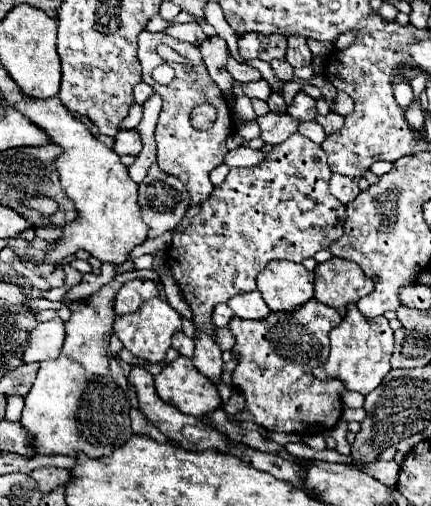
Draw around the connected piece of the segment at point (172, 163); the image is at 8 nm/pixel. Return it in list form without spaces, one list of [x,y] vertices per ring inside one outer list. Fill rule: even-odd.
[[[143,30],[139,34],[139,50],[137,50],[137,56],[139,56],[139,62],[141,62],[141,68],[143,68],[143,82],[147,82],[149,86],[153,86],[161,98],[163,98],[163,110],[159,114],[159,122],[157,122],[157,128],[155,128],[155,140],[157,140],[157,164],[159,168],[169,174],[169,176],[175,176],[177,180],[181,180],[189,192],[189,198],[191,198],[191,206],[195,204],[201,204],[203,200],[209,198],[209,194],[213,192],[213,184],[209,180],[209,172],[213,168],[217,168],[219,164],[223,164],[223,156],[227,152],[227,138],[233,134],[235,130],[235,122],[233,122],[233,116],[229,114],[229,104],[227,100],[223,98],[223,92],[219,90],[219,86],[211,80],[209,72],[205,70],[203,62],[201,62],[201,54],[197,48],[191,48],[191,44],[183,44],[167,34],[161,34],[161,32],[147,32]],[[159,44],[167,44],[171,46],[173,50],[177,50],[181,56],[185,56],[189,60],[189,66],[183,66],[183,64],[177,64],[177,74],[173,78],[171,84],[167,86],[161,86],[153,80],[151,72],[153,68],[165,64],[165,60],[161,60],[157,56],[157,46]],[[199,104],[213,104],[215,110],[217,110],[217,120],[215,124],[209,128],[209,130],[197,130],[191,126],[189,122],[189,110],[193,106],[199,106]]]

